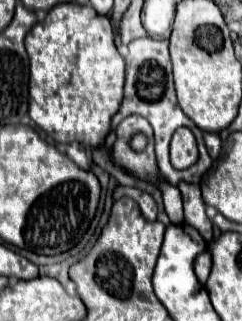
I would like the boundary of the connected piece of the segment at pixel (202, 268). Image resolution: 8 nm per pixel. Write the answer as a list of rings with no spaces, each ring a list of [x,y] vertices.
[[[205,249],[205,251],[203,251],[201,255],[197,255],[197,259],[195,259],[195,273],[197,273],[199,283],[205,283],[205,281],[207,281],[209,271],[211,271],[211,251]]]

